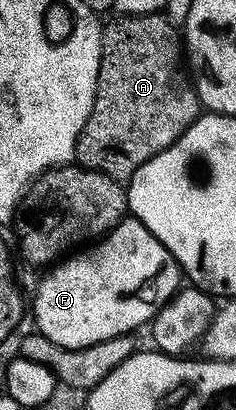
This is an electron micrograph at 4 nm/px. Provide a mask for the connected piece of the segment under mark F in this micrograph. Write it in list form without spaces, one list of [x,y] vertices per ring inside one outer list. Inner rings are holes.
[[[132,215],[126,216],[111,232],[100,238],[95,247],[82,248],[58,260],[46,273],[49,274],[38,283],[37,293],[35,289],[31,297],[35,329],[51,339],[51,343],[64,349],[91,347],[100,341],[132,334],[132,329],[137,329],[140,325],[148,326],[155,314],[183,285],[181,266],[171,251],[167,251],[157,236]]]

